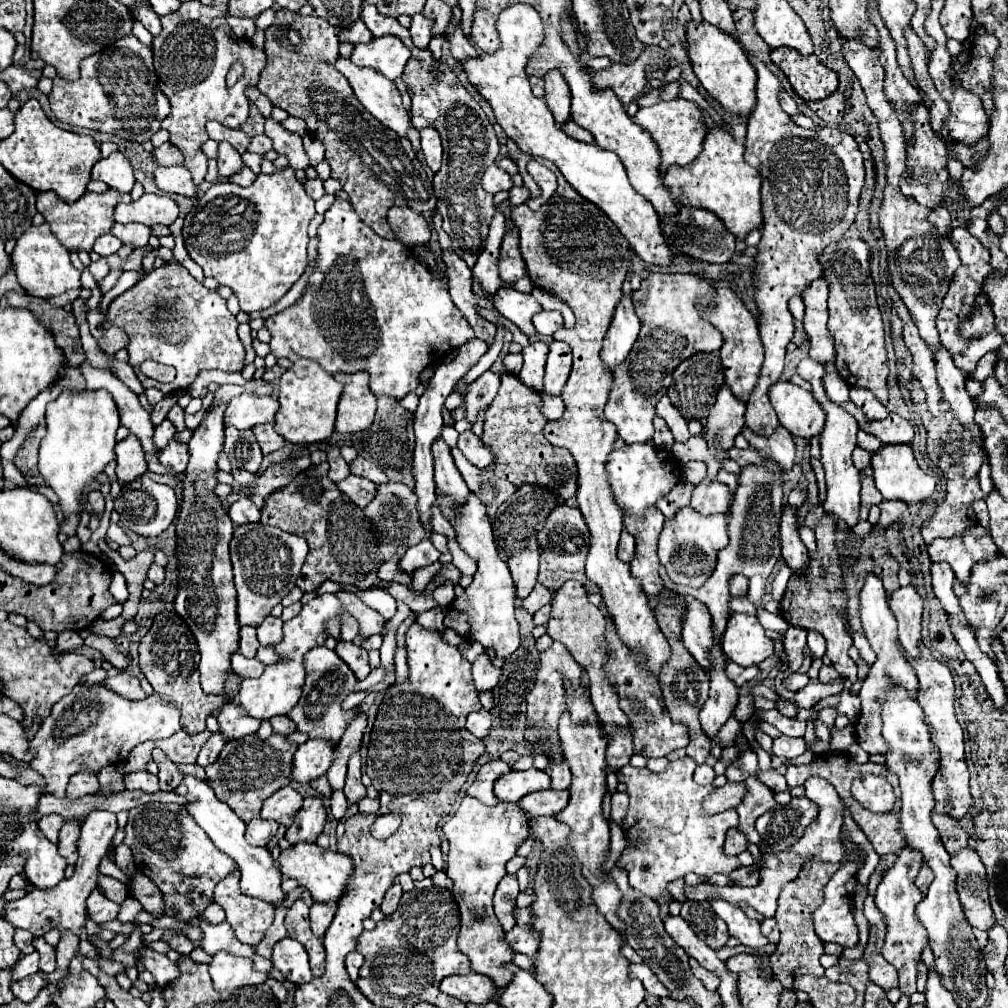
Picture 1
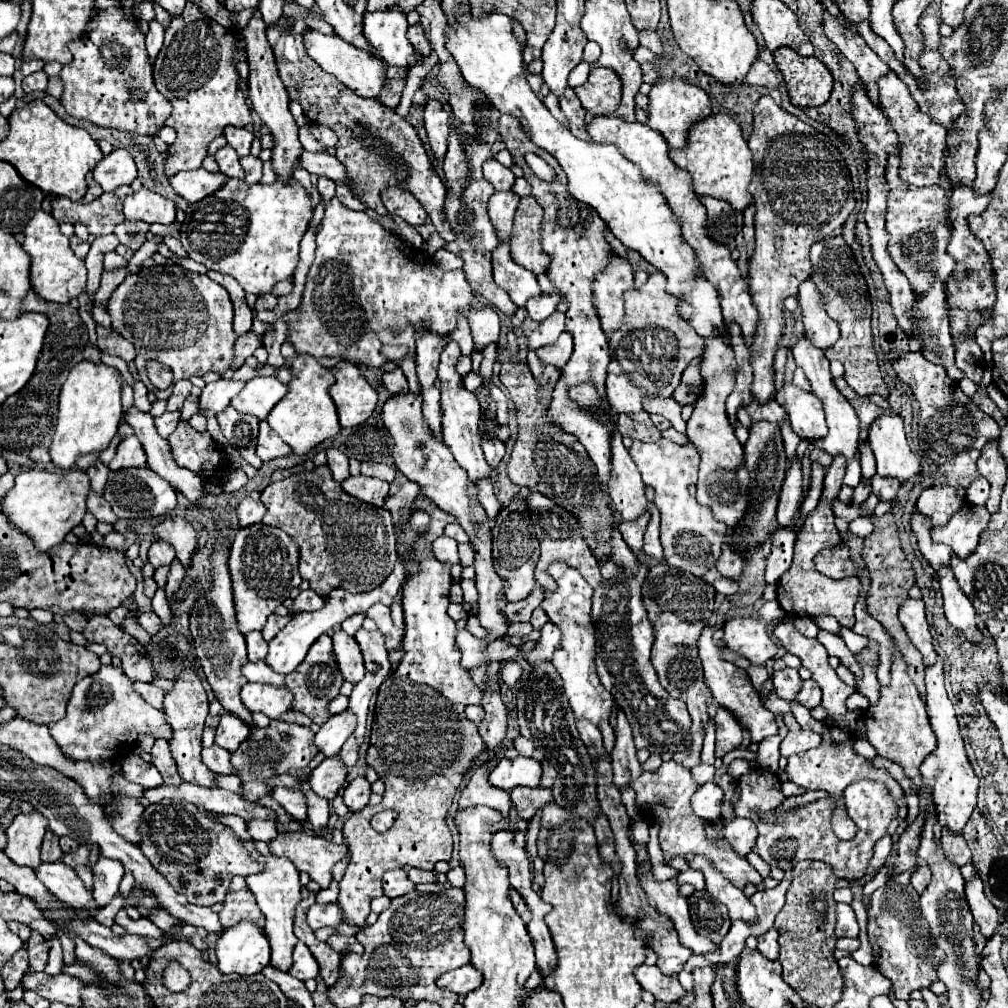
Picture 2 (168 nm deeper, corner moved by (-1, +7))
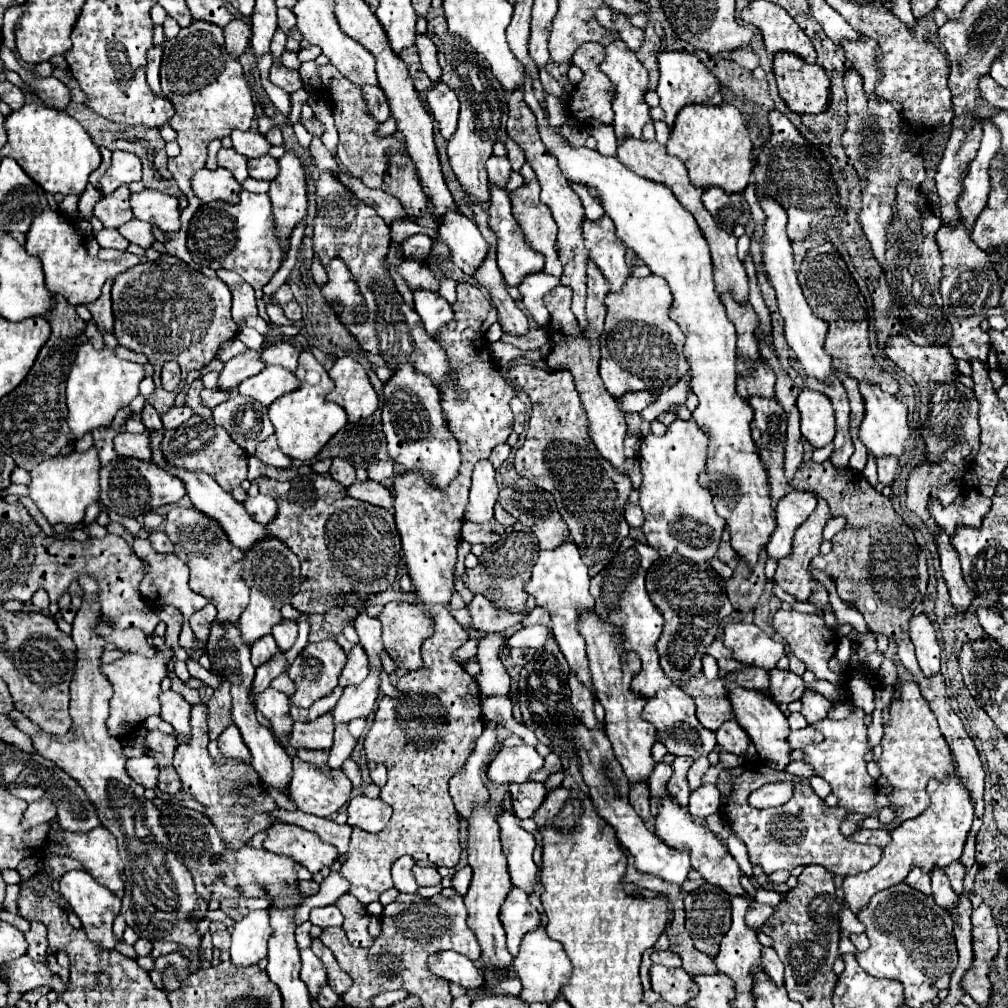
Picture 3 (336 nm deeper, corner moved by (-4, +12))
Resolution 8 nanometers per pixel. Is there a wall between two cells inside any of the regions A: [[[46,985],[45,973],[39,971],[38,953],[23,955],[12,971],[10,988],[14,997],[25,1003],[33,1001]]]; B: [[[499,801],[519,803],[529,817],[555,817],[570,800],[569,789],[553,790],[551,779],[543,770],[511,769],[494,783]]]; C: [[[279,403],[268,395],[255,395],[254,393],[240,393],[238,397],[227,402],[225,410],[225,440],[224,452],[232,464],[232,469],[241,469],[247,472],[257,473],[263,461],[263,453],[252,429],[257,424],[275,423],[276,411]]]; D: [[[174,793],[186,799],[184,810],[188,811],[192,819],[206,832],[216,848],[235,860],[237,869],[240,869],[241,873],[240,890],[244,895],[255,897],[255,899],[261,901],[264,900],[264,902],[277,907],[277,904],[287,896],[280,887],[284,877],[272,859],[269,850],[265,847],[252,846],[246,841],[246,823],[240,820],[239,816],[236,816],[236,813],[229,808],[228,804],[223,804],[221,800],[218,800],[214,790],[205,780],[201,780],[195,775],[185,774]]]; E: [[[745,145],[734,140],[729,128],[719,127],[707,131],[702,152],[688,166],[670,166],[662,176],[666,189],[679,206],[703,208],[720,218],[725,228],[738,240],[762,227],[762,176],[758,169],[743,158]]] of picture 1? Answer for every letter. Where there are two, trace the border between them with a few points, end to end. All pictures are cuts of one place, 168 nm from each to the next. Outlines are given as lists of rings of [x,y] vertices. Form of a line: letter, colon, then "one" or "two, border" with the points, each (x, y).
A: two, border (39, 971), (34, 971), (29, 975), (12, 981)
B: two, border (550, 788), (537, 789), (527, 793), (519, 803)
C: two, border (225, 427), (232, 425), (240, 430), (251, 429)
D: one
E: one

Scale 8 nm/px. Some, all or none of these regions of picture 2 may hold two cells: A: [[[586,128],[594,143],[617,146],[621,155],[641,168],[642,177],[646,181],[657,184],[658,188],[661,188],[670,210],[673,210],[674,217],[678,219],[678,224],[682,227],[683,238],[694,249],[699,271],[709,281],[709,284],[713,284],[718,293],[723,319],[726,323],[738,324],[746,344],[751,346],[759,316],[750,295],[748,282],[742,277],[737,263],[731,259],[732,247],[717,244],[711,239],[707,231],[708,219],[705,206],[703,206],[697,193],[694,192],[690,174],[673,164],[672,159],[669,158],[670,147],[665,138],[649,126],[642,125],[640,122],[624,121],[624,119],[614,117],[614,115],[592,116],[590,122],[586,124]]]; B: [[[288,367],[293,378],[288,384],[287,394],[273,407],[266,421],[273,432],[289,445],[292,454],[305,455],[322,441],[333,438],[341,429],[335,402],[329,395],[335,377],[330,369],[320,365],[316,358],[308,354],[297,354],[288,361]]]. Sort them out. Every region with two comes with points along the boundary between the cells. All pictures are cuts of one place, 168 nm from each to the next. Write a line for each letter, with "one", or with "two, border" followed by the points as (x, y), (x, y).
A: one
B: one

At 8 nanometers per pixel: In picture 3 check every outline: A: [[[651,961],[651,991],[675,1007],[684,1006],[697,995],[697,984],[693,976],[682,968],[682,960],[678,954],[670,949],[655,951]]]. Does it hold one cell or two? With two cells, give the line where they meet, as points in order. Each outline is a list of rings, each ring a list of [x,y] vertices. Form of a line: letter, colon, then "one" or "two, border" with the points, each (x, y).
A: two, border (653, 963), (667, 966), (681, 967)

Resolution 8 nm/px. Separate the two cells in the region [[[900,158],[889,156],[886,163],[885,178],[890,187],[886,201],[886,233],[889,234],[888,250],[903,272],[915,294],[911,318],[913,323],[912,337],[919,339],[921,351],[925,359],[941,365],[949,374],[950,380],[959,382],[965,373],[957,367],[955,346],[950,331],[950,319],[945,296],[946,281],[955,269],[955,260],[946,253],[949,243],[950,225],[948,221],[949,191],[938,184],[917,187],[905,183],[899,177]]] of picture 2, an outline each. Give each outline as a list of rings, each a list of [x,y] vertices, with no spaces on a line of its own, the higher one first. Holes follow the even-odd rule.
[[[889,156],[886,163],[885,178],[890,187],[886,201],[888,250],[895,265],[907,276],[914,294],[921,295],[929,290],[933,281],[941,280],[946,283],[955,269],[955,260],[946,253],[951,237],[948,221],[949,191],[938,184],[917,187],[905,183],[899,177],[899,164],[898,156]]]
[[[936,280],[929,286],[926,293],[915,295],[916,304],[913,304],[911,310],[913,323],[911,336],[919,339],[919,343],[921,343],[920,353],[925,359],[931,361],[931,363],[936,363],[936,365],[943,366],[949,374],[950,380],[959,382],[966,375],[957,367],[955,360],[955,346],[950,331],[950,319],[944,292],[945,285],[946,283],[943,283],[943,281]]]

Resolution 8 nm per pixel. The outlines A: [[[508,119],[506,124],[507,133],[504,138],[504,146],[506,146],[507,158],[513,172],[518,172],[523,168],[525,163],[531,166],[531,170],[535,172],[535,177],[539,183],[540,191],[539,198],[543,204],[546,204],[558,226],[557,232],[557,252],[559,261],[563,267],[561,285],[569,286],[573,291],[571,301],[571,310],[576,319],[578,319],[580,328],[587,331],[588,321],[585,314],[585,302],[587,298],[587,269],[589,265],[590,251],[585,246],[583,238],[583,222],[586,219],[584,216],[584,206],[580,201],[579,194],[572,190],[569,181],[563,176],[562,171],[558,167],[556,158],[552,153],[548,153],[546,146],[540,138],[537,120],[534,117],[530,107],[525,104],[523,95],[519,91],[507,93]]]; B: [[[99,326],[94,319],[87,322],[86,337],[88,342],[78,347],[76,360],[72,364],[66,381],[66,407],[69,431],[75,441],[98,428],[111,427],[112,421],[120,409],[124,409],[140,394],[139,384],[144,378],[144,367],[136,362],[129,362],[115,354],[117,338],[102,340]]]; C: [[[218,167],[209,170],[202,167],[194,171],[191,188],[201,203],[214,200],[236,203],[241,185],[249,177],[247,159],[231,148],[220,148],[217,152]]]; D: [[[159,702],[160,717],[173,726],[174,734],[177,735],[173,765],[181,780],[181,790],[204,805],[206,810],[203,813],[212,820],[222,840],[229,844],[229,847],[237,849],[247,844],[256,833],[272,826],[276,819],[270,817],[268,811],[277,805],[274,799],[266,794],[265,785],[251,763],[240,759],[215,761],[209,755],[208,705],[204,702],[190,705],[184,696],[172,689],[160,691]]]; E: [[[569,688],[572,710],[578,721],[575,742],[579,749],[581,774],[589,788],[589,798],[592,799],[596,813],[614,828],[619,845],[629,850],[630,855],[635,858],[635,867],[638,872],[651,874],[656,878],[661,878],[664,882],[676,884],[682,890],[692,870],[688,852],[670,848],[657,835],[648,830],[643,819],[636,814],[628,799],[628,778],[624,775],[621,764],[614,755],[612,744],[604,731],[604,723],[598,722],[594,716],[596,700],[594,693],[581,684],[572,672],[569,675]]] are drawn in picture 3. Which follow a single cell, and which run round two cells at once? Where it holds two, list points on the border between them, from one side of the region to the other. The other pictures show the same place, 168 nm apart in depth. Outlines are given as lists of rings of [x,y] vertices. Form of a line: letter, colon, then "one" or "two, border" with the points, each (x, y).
A: two, border (506, 137), (508, 136), (523, 151), (526, 162)
B: two, border (89, 340), (96, 349), (103, 347), (104, 340)
C: two, border (218, 167), (225, 167), (241, 184)
D: two, border (191, 705), (189, 711), (190, 734), (187, 738), (177, 737)
E: two, border (578, 722), (590, 729), (601, 729), (603, 731)

